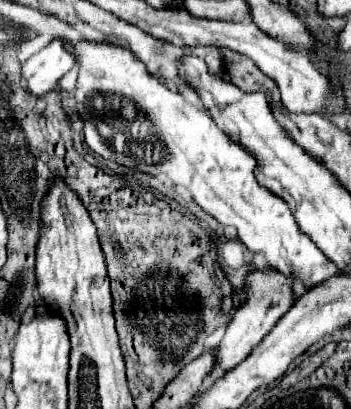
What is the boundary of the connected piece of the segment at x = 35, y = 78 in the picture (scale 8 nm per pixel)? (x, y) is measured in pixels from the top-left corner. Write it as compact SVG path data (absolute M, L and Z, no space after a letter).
M63 38L51 40L23 64L23 86L31 96L45 96L59 78L75 66L75 56L63 44Z

